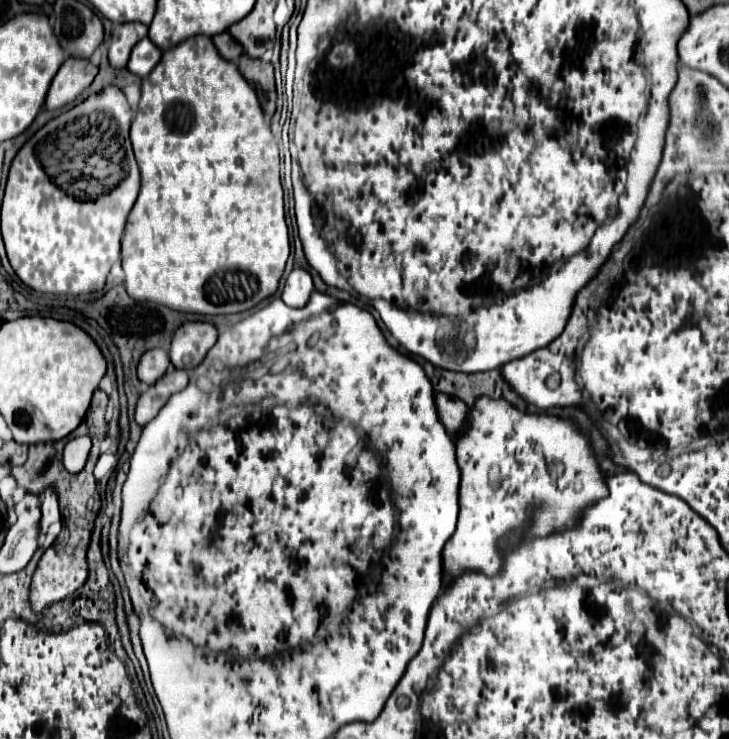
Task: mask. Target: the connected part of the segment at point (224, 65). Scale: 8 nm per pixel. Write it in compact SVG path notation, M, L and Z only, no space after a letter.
M192 36L182 44L166 50L154 72L142 80L142 100L130 130L132 148L140 166L141 185L138 200L126 220L126 234L122 238L122 268L126 272L126 290L134 300L152 300L172 310L192 314L234 314L260 304L264 298L278 290L284 266L290 254L288 228L284 213L284 190L280 184L280 158L278 144L264 120L254 88L244 80L234 62L224 60L208 36Z

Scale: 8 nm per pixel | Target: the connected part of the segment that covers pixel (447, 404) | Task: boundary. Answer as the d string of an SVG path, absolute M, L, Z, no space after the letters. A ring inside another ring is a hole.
M436 392L434 396L436 400L436 408L438 408L438 418L442 420L444 428L454 436L458 432L464 430L466 426L466 416L468 416L468 406L458 400L458 398L450 398L442 392Z

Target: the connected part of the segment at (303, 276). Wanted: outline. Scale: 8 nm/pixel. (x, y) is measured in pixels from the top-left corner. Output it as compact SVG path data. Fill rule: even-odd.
M294 268L290 272L290 276L286 278L286 284L284 284L284 290L282 290L282 300L284 300L286 306L302 308L302 306L308 304L312 290L314 290L312 276L302 268Z

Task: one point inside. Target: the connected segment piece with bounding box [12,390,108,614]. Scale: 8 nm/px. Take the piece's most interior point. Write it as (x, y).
(62, 569)

